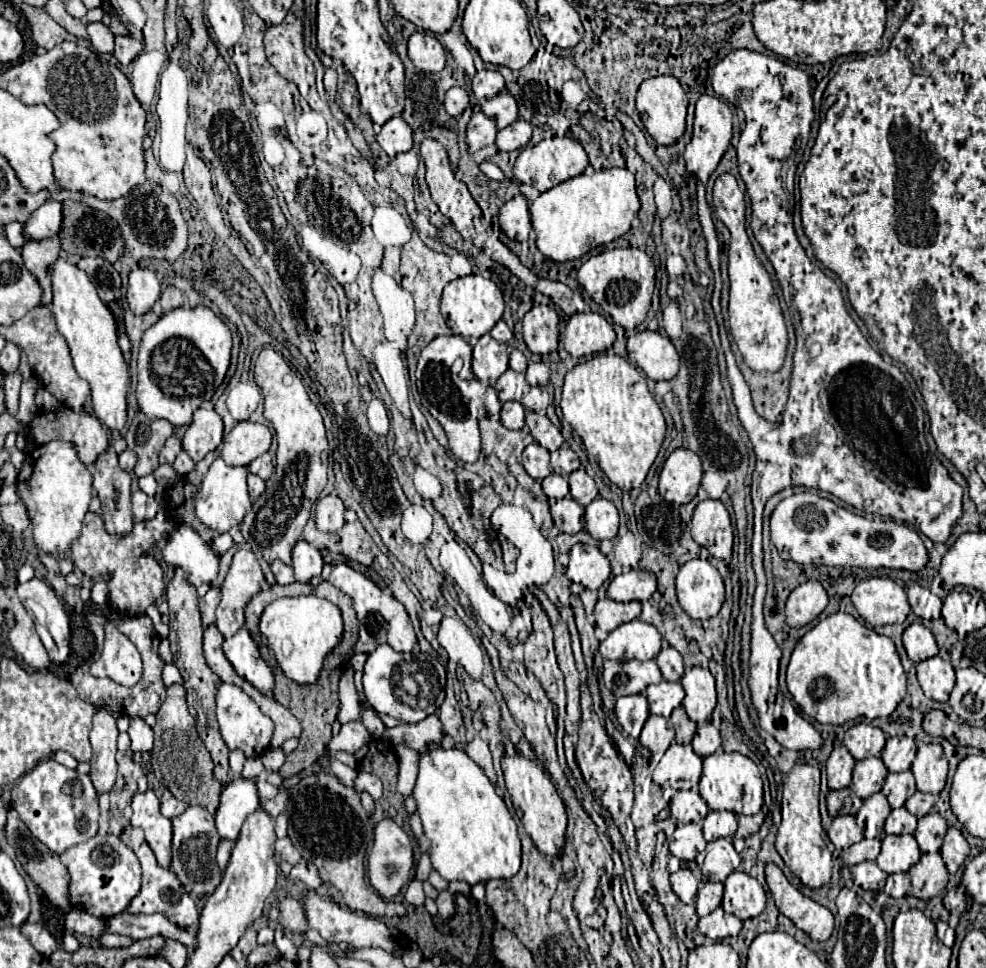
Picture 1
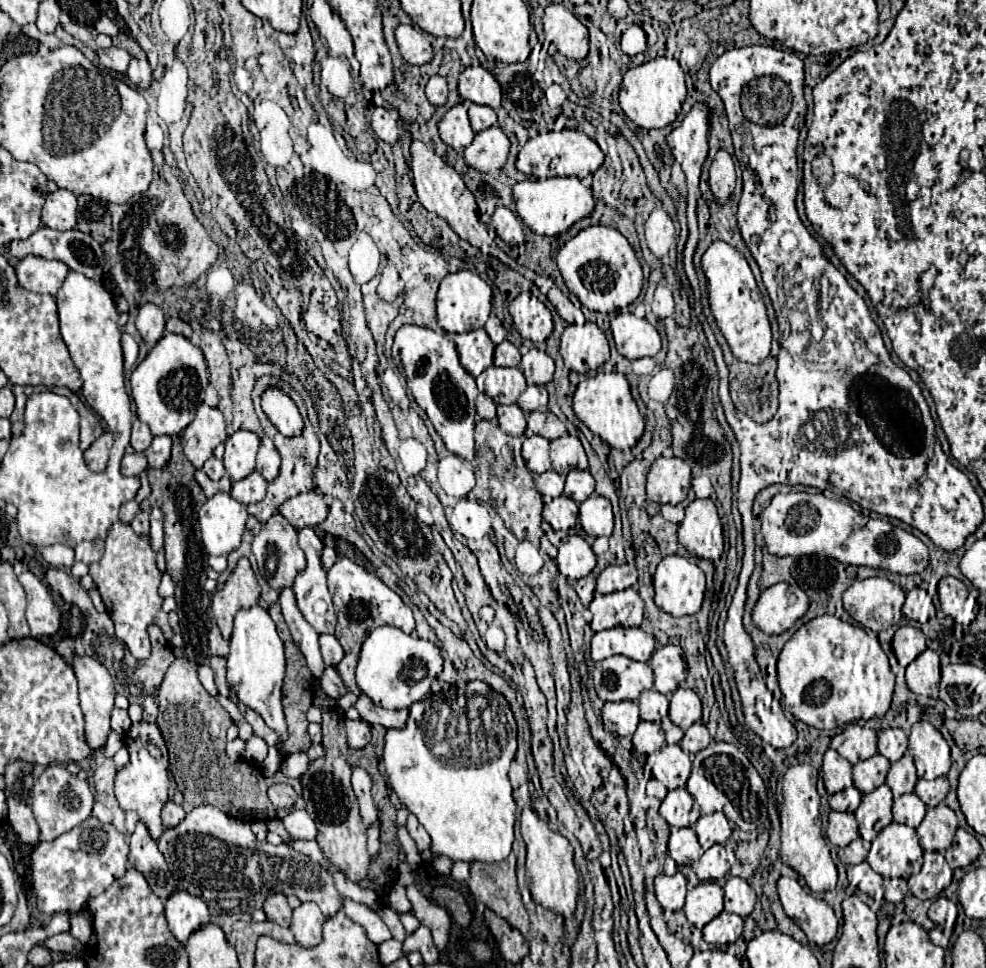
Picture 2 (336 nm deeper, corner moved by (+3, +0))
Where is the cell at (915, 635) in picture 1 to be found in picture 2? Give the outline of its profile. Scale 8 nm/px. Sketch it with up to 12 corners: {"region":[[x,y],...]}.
{"region":[[902,626],[892,650],[906,668],[926,650],[922,630]]}

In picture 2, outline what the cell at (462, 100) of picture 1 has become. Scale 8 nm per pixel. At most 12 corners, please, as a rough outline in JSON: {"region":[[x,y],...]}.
{"region":[[432,76],[426,98],[432,106],[444,106],[448,86],[442,76]]}

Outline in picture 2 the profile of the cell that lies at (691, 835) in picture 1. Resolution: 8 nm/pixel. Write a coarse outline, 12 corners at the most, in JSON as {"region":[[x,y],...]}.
{"region":[[674,828],[668,854],[678,866],[702,856],[692,828]]}

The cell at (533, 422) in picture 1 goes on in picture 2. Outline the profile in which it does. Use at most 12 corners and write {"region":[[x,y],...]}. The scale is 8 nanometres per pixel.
{"region":[[550,410],[530,412],[528,430],[556,440],[566,426]]}

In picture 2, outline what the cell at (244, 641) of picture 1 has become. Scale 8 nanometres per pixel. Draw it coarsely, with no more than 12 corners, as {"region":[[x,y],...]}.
{"region":[[240,610],[228,686],[286,740],[284,646],[268,612]]}

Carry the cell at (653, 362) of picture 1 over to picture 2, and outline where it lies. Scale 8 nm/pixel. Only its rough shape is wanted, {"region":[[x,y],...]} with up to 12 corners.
{"region":[[630,312],[610,322],[616,350],[628,360],[656,356],[658,330]]}

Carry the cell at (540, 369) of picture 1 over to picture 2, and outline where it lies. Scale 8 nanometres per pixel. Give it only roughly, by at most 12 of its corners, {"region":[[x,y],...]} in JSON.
{"region":[[532,348],[518,366],[528,384],[548,384],[552,358]]}

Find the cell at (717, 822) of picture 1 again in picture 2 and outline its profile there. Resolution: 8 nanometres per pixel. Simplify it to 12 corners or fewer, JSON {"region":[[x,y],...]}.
{"region":[[722,812],[700,816],[694,824],[702,850],[732,834]]}

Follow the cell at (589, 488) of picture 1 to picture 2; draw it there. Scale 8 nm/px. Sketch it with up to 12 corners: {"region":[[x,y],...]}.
{"region":[[572,470],[564,496],[584,502],[594,492],[588,470]]}

